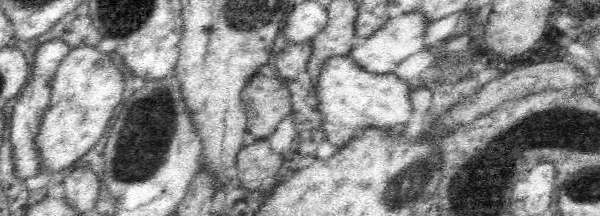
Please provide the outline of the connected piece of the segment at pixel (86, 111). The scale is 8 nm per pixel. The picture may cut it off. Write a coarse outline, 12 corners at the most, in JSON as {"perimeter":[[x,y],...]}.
{"perimeter":[[79,45],[52,80],[34,143],[54,175],[100,142],[124,103],[106,52]]}

